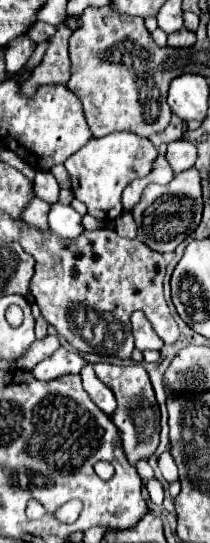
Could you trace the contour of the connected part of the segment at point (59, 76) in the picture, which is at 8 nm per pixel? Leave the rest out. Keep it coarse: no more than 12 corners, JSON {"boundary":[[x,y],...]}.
{"boundary":[[57,26],[43,62],[21,86],[33,96],[37,86],[67,84],[71,30]]}

